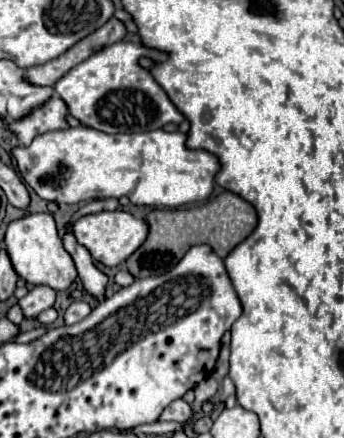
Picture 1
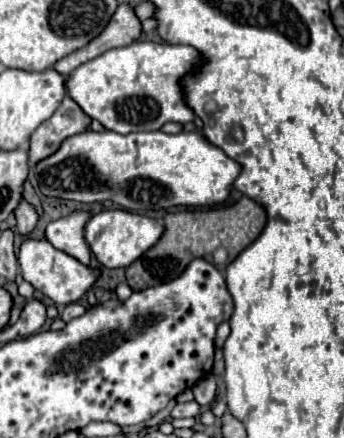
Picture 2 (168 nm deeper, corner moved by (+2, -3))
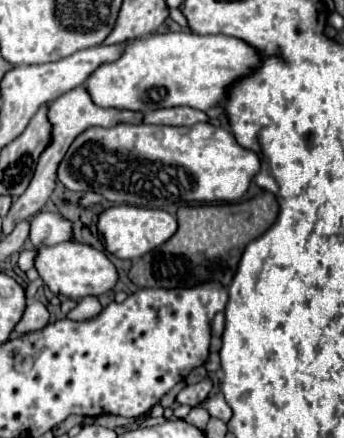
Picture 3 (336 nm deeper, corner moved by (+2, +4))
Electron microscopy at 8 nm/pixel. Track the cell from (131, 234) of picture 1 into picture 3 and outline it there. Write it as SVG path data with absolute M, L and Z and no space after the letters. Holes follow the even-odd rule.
M115 205L105 209L99 215L97 231L105 241L105 251L119 257L119 259L137 259L145 255L149 249L163 245L175 231L177 219L163 209L145 209L133 205Z

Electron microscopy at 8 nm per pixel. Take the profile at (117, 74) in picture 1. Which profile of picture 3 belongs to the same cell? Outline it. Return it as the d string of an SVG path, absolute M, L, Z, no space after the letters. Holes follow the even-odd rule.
M157 33L135 39L123 47L117 61L101 63L85 81L95 105L105 109L155 111L165 107L193 107L207 111L223 103L227 87L259 67L259 53L245 41L227 35Z

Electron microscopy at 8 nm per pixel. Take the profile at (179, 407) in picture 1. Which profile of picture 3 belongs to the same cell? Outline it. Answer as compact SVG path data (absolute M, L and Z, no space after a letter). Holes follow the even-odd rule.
M209 379L201 381L201 383L195 383L195 385L185 385L181 389L181 393L177 395L177 403L197 407L199 403L203 403L209 397L209 391L211 391L211 381Z

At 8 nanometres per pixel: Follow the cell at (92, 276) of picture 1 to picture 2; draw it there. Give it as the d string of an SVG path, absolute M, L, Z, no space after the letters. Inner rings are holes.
M73 212L65 218L49 222L45 228L45 240L51 242L57 250L71 254L85 266L89 266L91 250L85 242L85 224L89 220L89 212Z

